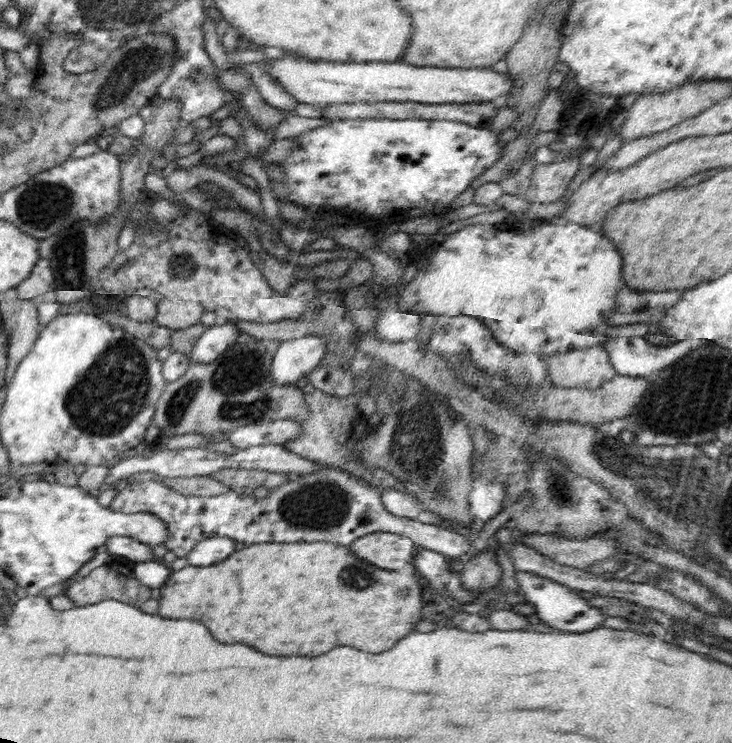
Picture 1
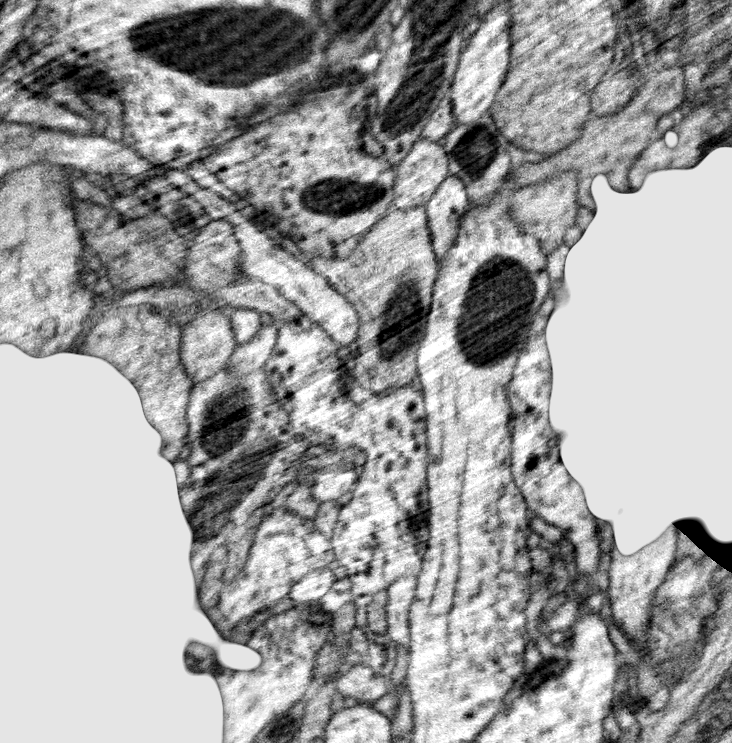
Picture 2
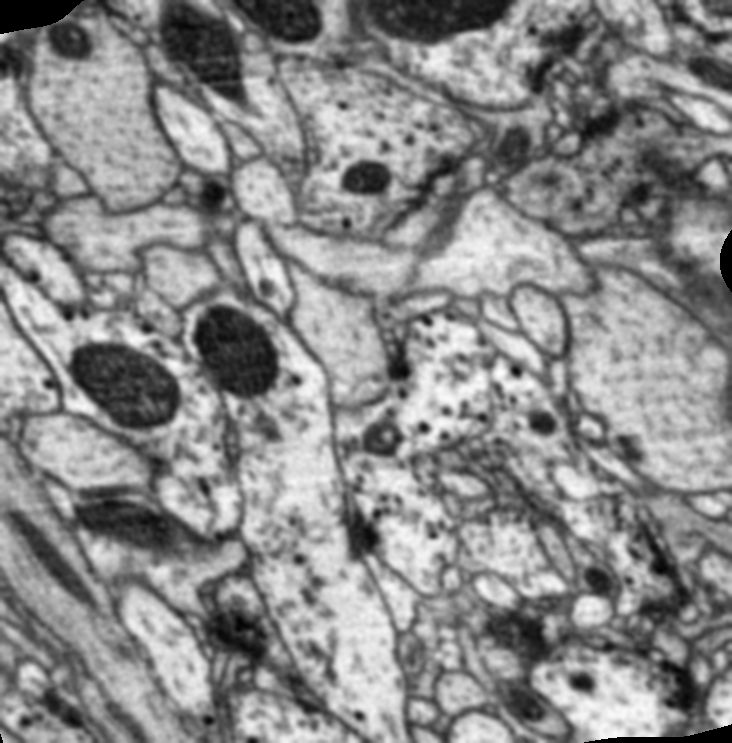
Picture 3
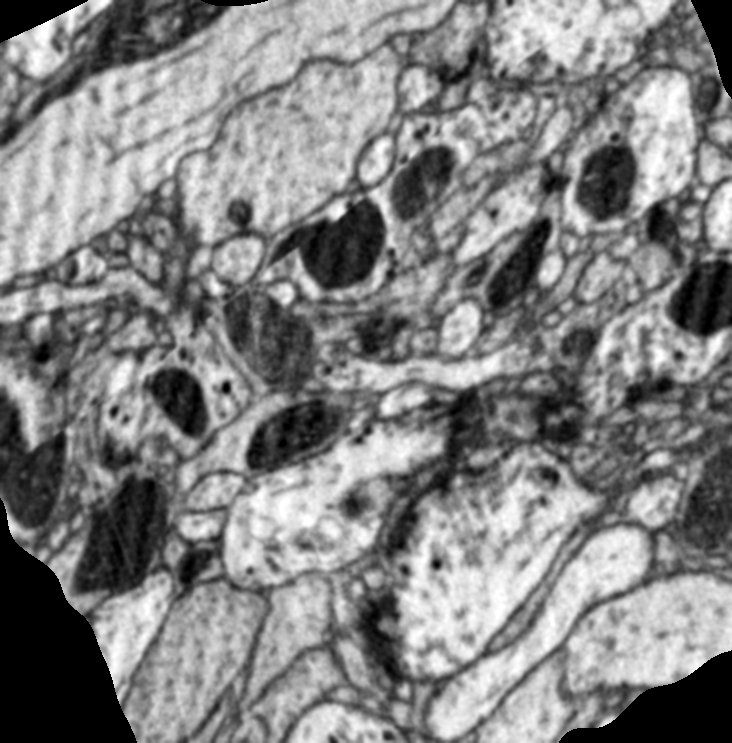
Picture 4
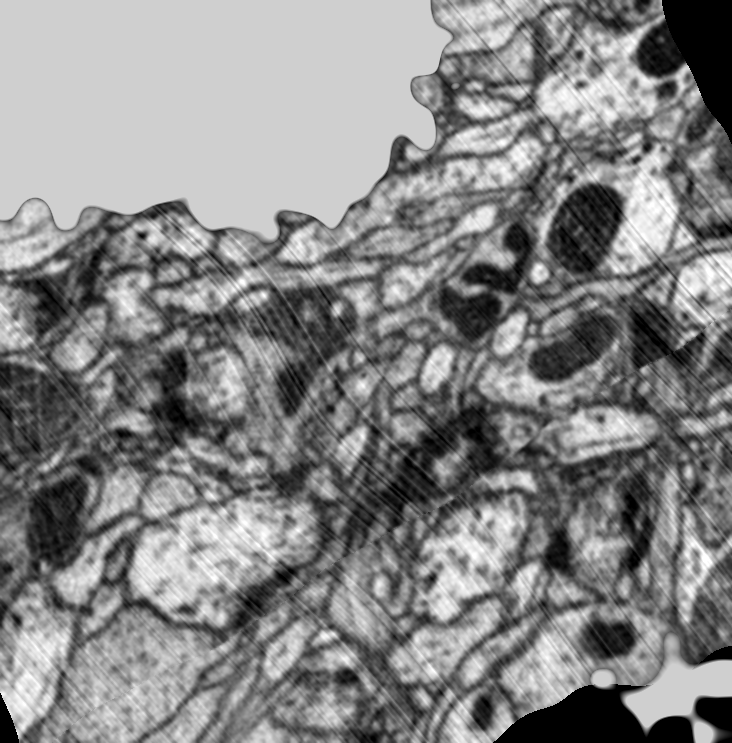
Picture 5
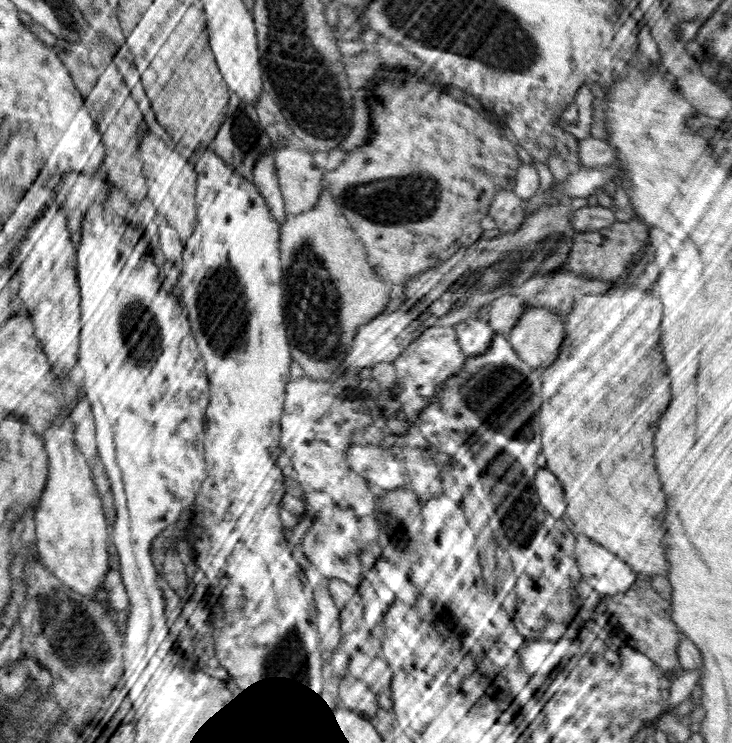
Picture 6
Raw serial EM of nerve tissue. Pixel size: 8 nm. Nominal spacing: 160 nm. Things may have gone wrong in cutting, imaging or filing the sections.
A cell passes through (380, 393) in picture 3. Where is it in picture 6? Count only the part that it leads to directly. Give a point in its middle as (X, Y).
(331, 291)

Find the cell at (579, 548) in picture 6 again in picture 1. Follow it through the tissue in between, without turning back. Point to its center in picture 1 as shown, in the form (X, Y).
(150, 574)

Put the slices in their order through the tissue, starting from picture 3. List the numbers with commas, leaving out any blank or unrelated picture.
3, 2, 6, 4, 1, 5

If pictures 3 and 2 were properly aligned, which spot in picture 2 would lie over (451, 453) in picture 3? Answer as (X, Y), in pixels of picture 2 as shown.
(318, 465)

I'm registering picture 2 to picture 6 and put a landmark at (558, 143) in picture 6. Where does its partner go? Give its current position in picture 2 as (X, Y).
(163, 131)

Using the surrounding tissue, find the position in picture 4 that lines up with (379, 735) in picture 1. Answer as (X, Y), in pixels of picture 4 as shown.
(126, 98)

